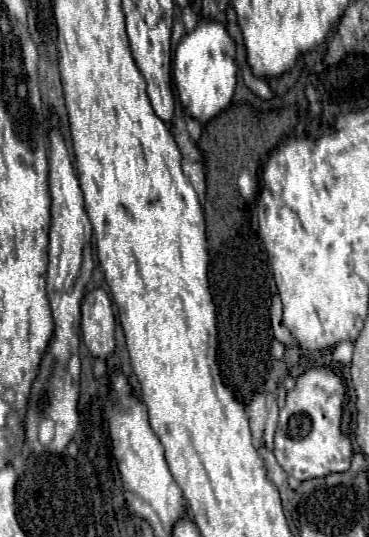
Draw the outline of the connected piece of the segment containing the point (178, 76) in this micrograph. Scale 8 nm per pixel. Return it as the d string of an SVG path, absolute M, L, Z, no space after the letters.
M200 20L200 24L184 34L174 52L174 84L178 90L180 104L186 114L194 120L206 124L210 118L220 114L234 96L236 86L236 62L234 62L236 46L226 26L216 20Z

